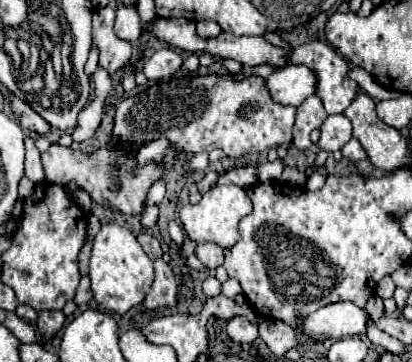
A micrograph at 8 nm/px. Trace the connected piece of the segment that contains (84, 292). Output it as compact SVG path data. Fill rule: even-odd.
M85 275L85 277L81 277L81 283L79 283L79 287L77 287L77 293L75 293L73 301L75 301L77 305L85 305L85 303L91 301L91 297L93 297L93 293L91 293L91 287L89 287L89 277Z

